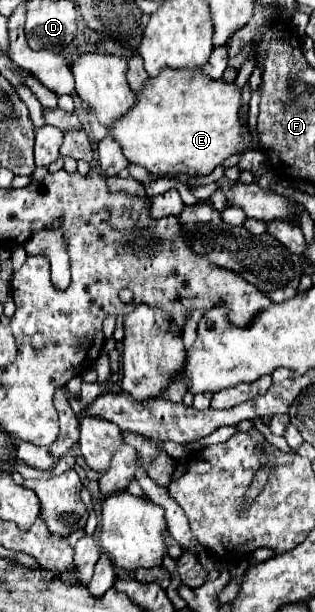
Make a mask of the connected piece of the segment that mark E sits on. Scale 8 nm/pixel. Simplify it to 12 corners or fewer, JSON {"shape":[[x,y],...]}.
{"shape":[[201,68],[149,78],[103,128],[153,174],[207,176],[259,148],[241,88]]}

